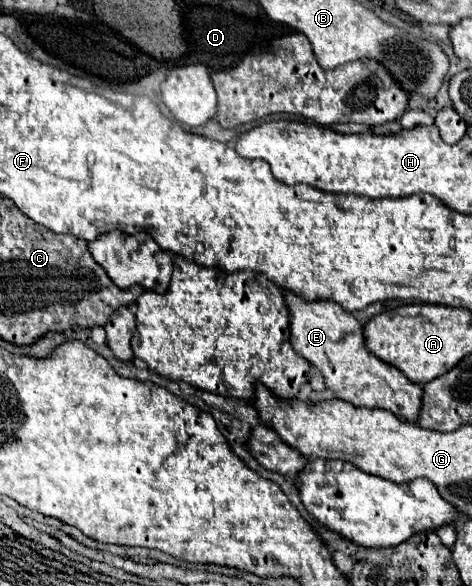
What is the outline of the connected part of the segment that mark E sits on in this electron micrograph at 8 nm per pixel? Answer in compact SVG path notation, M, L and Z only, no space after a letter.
M282 291L290 313L290 345L292 349L308 359L308 363L324 375L326 389L330 389L338 399L350 401L356 407L366 409L386 409L410 423L420 419L422 409L422 387L406 379L396 367L386 365L376 359L364 347L362 325L334 301L316 299L304 301L294 291Z

